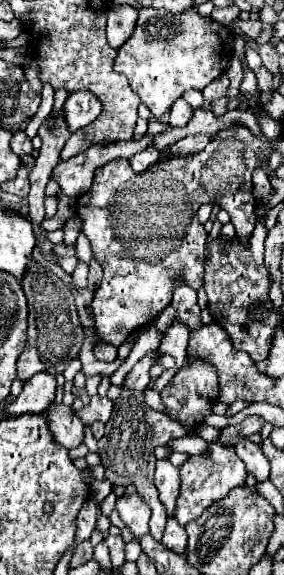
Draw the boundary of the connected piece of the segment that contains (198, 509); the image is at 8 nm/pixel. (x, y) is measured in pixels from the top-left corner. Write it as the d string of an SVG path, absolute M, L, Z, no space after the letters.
M216 441L216 443L210 443L210 455L206 457L194 455L190 457L188 463L180 467L180 479L182 479L182 487L176 503L176 519L184 527L188 521L198 519L200 513L208 509L216 499L226 497L232 491L232 487L244 485L246 467L232 447L222 447L222 443Z

